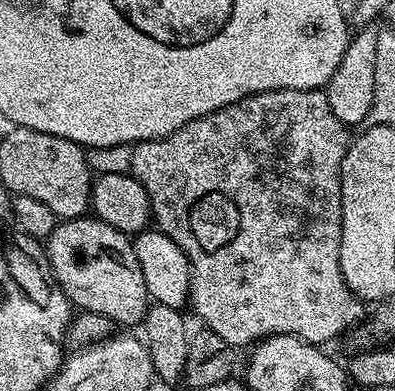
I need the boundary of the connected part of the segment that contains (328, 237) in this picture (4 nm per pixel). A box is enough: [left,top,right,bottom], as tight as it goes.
[130,89,364,347]

